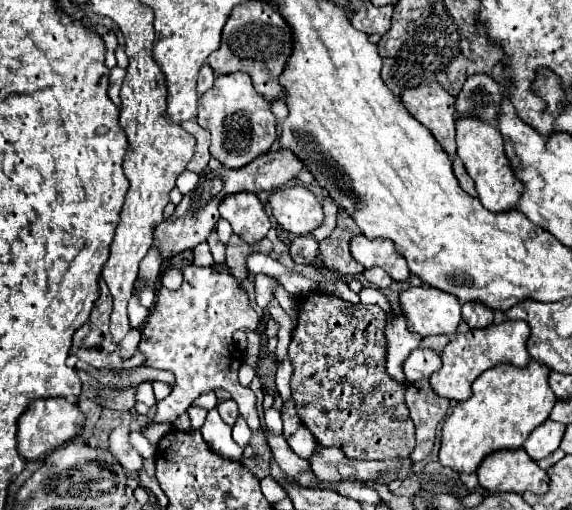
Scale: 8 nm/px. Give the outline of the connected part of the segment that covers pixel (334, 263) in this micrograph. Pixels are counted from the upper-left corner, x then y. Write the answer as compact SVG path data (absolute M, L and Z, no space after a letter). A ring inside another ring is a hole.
M339 209L335 231L319 243L321 261L329 271L341 277L363 273L363 267L357 265L357 261L353 261L353 255L349 253L349 241L355 235L361 235L357 223L353 221L353 217L349 217L349 213L345 213L345 209Z

